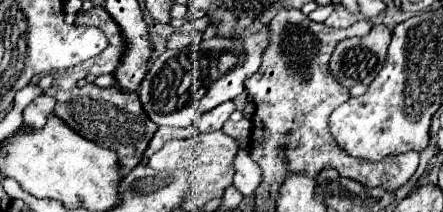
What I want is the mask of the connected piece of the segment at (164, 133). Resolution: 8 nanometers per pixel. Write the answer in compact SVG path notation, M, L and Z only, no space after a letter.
M160 127L156 133L154 133L154 137L152 137L152 141L150 141L150 145L148 145L148 149L144 151L144 157L142 157L142 163L146 163L148 161L148 157L152 155L152 153L156 153L166 141L170 141L170 139L186 139L186 137L190 137L190 135L196 135L198 131L194 129L194 127L188 127L188 129L172 129L172 127Z

